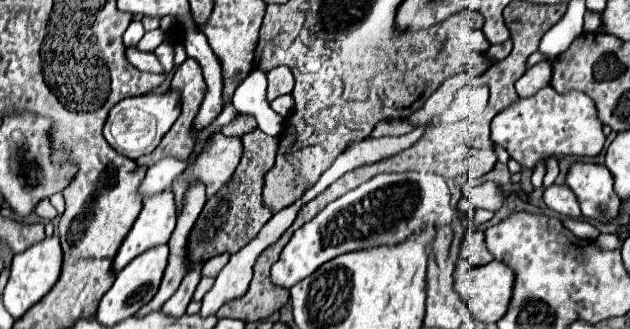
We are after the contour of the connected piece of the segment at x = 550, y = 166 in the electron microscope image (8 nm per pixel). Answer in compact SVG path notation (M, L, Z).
M551 155L551 157L547 159L547 175L545 175L545 183L543 183L543 187L549 187L549 185L551 185L553 181L555 181L557 173L559 173L559 165L557 165L557 157L555 157L555 155Z

